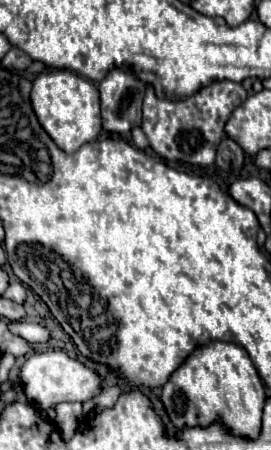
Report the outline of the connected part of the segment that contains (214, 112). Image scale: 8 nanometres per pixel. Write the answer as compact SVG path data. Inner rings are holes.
M222 80L200 88L186 100L160 100L148 86L142 106L142 124L150 148L164 160L180 160L196 166L212 166L218 144L226 138L224 124L230 114L246 100L246 92L238 82Z

